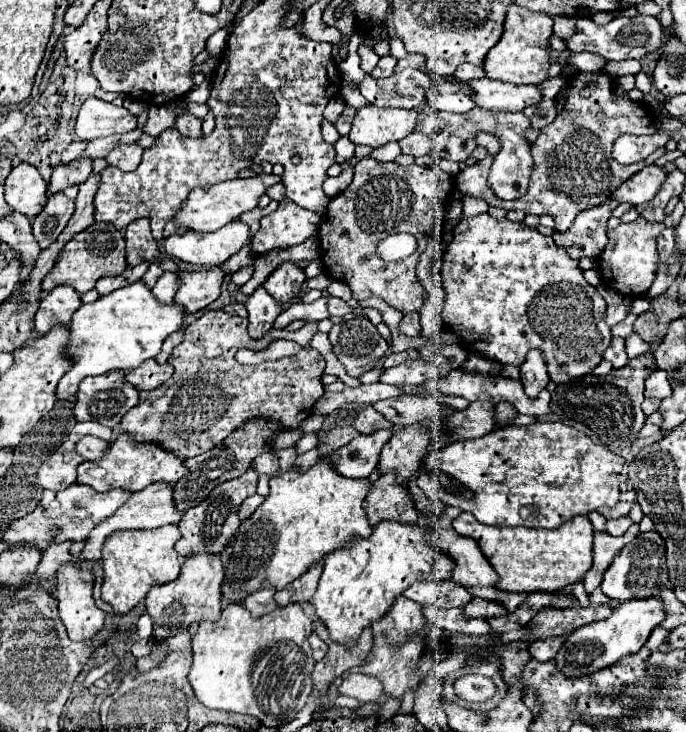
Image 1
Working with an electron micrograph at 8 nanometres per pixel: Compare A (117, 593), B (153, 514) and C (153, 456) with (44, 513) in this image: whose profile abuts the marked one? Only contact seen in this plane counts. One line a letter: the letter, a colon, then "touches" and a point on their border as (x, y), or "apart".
A: apart
B: touches (107, 517)
C: touches (102, 492)

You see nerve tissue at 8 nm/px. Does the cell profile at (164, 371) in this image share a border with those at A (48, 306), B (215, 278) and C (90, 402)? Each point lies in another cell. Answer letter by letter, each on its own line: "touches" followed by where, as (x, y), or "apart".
A: apart
B: apart
C: touches (129, 383)

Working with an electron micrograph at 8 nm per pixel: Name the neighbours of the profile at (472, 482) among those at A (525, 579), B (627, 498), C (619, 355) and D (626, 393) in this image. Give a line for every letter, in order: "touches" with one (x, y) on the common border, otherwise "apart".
A: touches (519, 525)
B: touches (610, 506)
C: apart
D: touches (585, 434)

